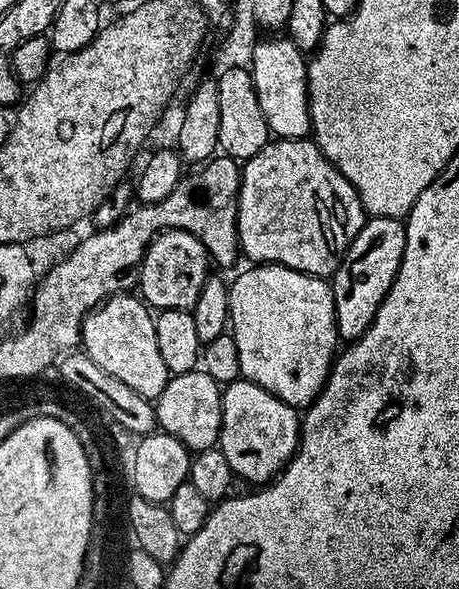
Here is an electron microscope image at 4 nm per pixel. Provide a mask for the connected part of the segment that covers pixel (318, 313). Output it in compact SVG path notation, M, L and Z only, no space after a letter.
M332 290L326 292L286 292L286 306L272 306L262 310L246 310L248 314L240 316L240 320L230 321L230 331L238 346L238 362L243 379L262 386L270 394L274 394L282 402L288 403L297 410L307 409L320 395L332 371L332 361L338 355L338 333L336 330L336 307Z

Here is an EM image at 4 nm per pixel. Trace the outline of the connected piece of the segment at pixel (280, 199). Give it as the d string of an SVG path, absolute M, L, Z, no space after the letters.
M272 138L267 146L258 150L258 154L243 161L237 198L237 238L239 251L257 265L281 264L311 276L331 277L367 220L356 187L324 157L324 151L315 139Z

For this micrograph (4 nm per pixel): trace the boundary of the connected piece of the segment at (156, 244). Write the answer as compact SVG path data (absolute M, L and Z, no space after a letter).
M182 229L162 231L144 251L138 265L139 295L152 310L190 310L198 302L198 294L210 278L210 257L200 238Z

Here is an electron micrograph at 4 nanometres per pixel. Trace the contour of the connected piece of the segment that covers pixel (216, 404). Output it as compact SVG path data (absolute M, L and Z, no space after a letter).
M193 370L173 375L168 381L166 390L154 402L157 425L165 433L176 436L188 448L192 454L204 452L208 449L215 449L220 438L220 409L224 406L221 385L206 375L202 370Z

